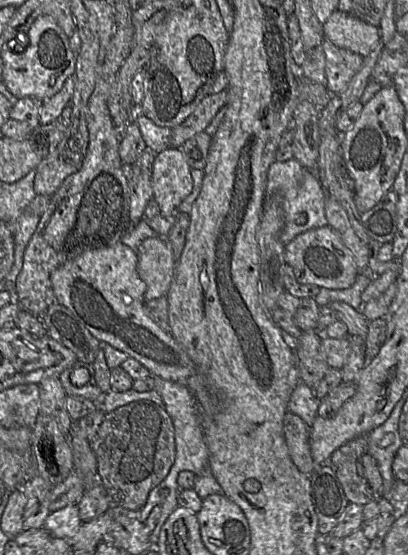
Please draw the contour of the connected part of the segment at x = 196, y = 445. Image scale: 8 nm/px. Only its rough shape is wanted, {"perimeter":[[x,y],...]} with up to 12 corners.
{"perimeter":[[154,377],[154,390],[175,429],[176,455],[167,477],[132,516],[147,524],[182,471],[210,470],[195,397],[185,384]]}

